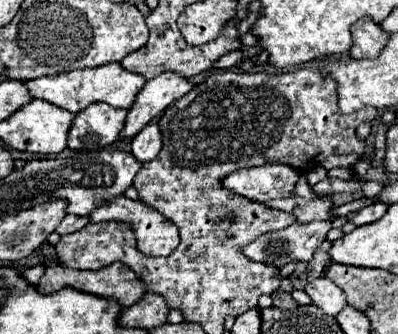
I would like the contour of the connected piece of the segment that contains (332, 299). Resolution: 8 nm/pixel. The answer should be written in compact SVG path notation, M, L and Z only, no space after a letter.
M325 276L309 280L305 286L305 292L311 298L311 302L329 316L337 316L347 306L345 292L333 286L333 282L329 282Z

